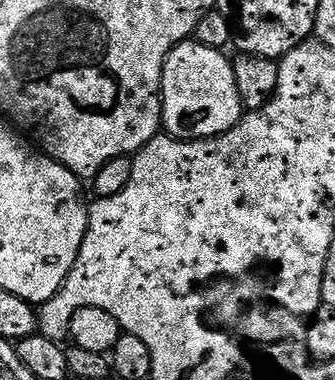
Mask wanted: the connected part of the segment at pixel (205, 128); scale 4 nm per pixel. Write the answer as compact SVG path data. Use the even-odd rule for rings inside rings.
M195 41L179 43L164 63L160 82L160 117L162 127L171 138L181 141L218 139L239 125L246 114L244 99L238 93L238 81L232 68L233 60L218 49L210 49Z

